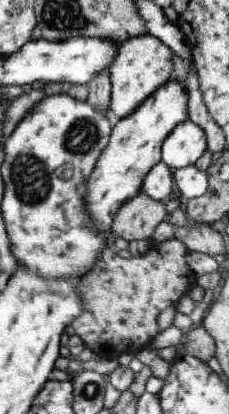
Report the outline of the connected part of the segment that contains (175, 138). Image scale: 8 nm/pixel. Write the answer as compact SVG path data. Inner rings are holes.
M183 121L164 140L161 161L173 169L194 166L206 150L207 139L204 130L193 121Z

